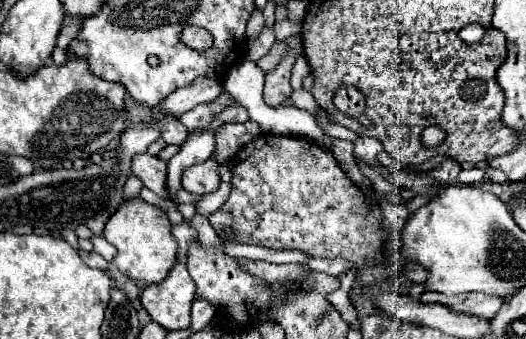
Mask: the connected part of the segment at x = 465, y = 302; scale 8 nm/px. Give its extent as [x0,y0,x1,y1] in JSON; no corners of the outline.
[420,291,504,319]

